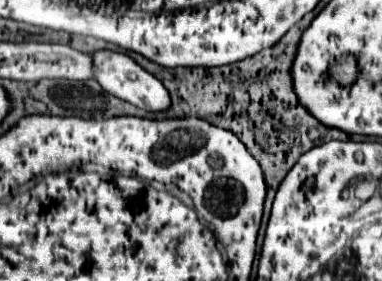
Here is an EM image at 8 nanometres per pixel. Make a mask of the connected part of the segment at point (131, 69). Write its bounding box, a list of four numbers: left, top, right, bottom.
[88,49,170,111]

